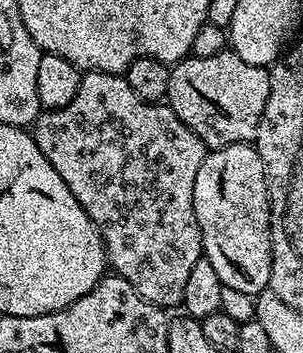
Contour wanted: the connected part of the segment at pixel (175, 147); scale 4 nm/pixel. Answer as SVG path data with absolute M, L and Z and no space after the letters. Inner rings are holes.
M234 51L208 57L188 55L174 62L170 70L167 97L172 110L167 103L146 101L137 95L137 91L129 87L126 76L87 71L79 78L73 100L60 109L40 112L33 126L37 147L45 159L49 159L57 175L65 179L69 191L73 191L77 203L81 203L98 229L110 268L112 265L115 268L112 270L133 283L146 301L164 311L171 311L174 305L182 306L189 271L193 271L193 263L203 257L203 236L193 203L197 171L201 171L201 163L209 150L251 143L258 138L259 124L273 84L273 77L264 66L245 63Z

